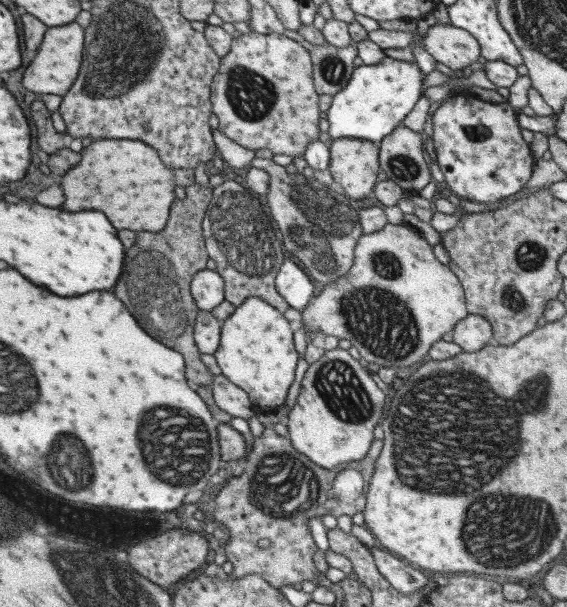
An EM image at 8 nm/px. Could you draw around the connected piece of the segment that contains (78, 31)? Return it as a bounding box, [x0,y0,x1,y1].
[22,22,83,95]

